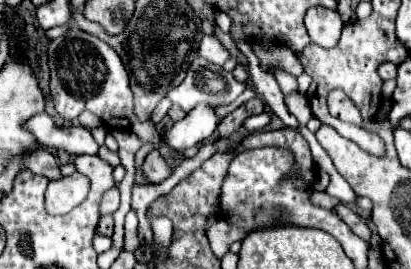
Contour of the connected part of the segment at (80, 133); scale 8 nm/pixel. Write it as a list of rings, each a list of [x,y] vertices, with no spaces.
[[[45,112],[33,116],[27,122],[29,132],[35,134],[37,142],[47,146],[47,148],[55,148],[55,150],[65,150],[71,156],[81,156],[81,154],[97,154],[99,144],[95,142],[95,138],[91,136],[91,132],[83,126],[55,126],[53,118]]]

